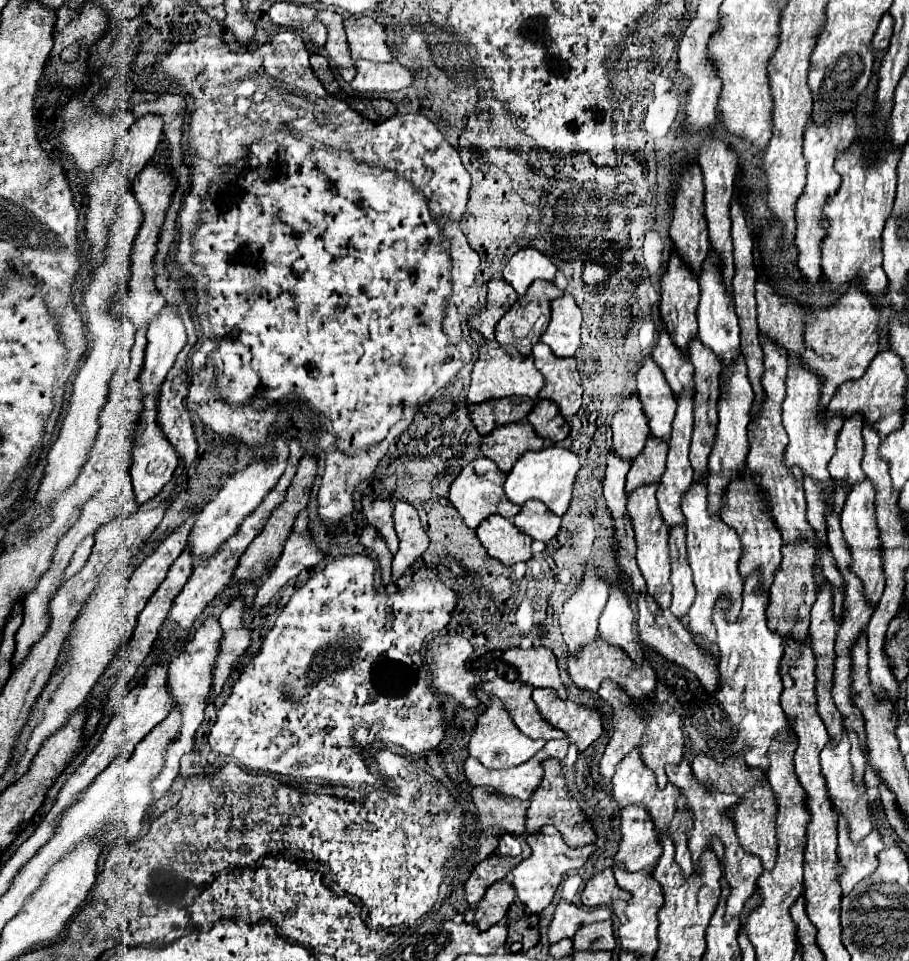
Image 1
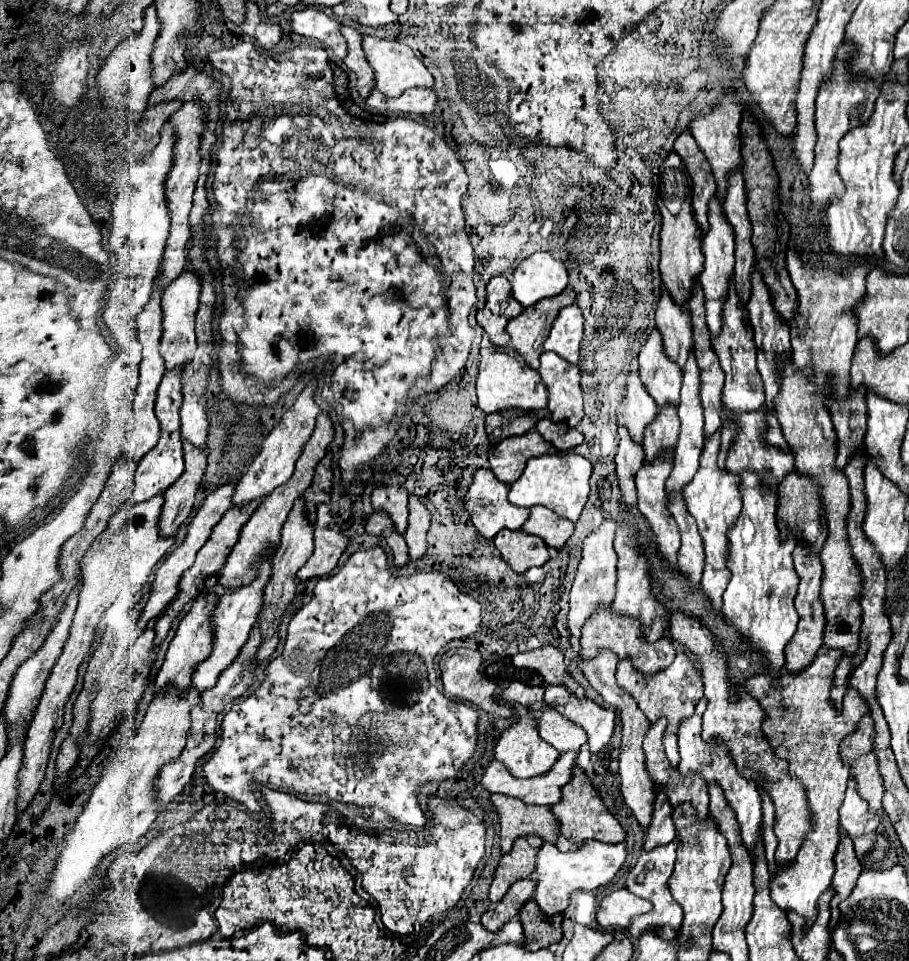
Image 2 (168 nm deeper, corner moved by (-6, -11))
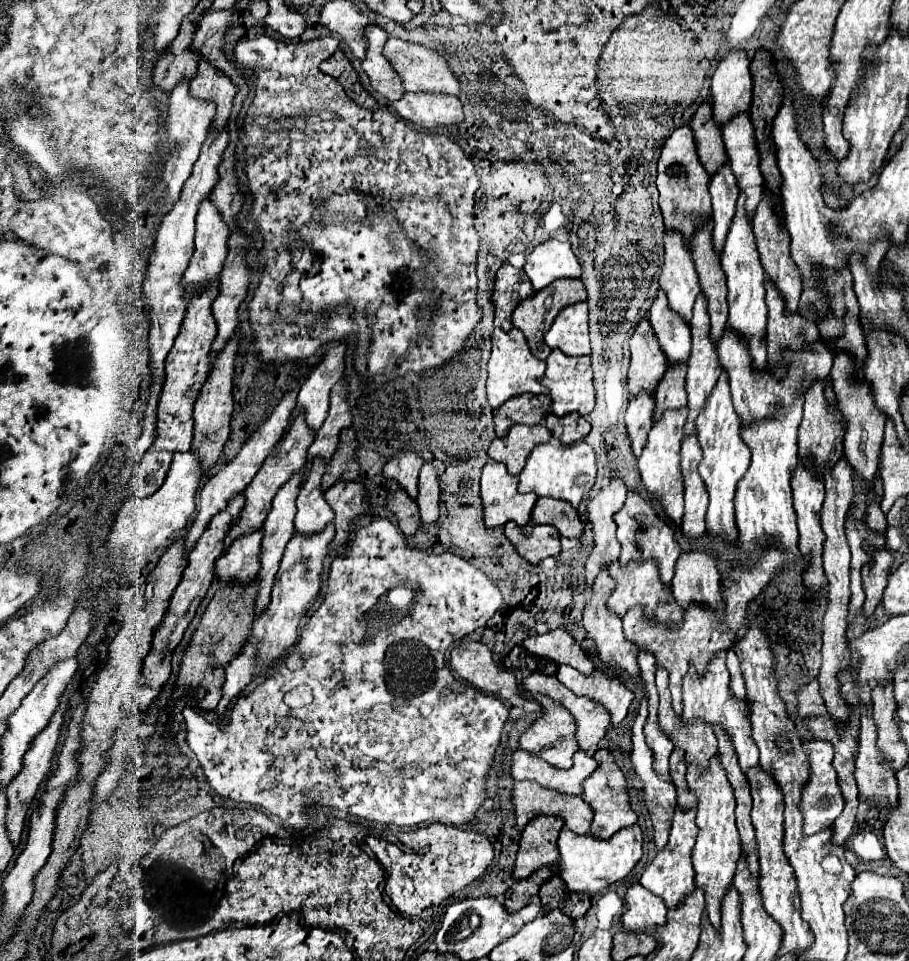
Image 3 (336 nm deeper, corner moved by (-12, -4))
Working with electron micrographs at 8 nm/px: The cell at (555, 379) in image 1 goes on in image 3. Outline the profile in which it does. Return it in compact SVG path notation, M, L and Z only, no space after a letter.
M553 349L551 355L547 357L547 371L545 377L541 379L543 385L549 389L551 395L551 413L557 417L569 415L569 413L579 413L581 417L591 413L595 405L595 391L591 383L591 361L589 357L569 357L559 349Z

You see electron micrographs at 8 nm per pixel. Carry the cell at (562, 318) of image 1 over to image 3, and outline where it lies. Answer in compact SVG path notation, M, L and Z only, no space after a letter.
M573 303L565 307L545 335L551 349L561 349L565 355L589 355L589 329L587 329L587 303Z

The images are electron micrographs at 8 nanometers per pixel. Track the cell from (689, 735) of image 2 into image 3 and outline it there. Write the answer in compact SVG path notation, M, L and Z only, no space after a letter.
M725 651L717 653L717 657L711 661L707 673L699 677L695 669L687 673L683 679L683 725L691 725L693 721L703 721L709 727L721 727L735 749L735 755L739 759L741 771L747 775L751 767L759 765L759 749L751 737L751 721L749 721L749 705L747 701L737 701L729 693L729 671L725 669Z

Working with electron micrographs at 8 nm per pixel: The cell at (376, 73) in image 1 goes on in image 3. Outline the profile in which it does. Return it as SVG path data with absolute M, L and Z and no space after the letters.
M405 93L399 101L393 101L393 107L401 117L427 129L463 121L461 101L447 93Z

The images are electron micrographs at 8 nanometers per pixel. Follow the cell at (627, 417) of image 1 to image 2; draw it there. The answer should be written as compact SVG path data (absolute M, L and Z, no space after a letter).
M633 358L627 378L627 394L617 408L619 426L627 426L635 440L643 440L643 430L657 416L657 412L659 408L651 400L651 394L643 390L643 382L639 380L639 362Z

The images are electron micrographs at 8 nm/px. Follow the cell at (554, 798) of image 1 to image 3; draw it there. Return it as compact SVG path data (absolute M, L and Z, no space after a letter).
M597 751L595 759L599 763L599 767L595 769L593 775L589 775L583 781L583 801L587 805L591 805L593 809L593 823L589 833L597 839L609 839L613 833L631 827L633 823L637 823L637 815L631 811L629 807L629 795L627 795L627 781L621 773L621 769L615 765L613 757L609 751Z

